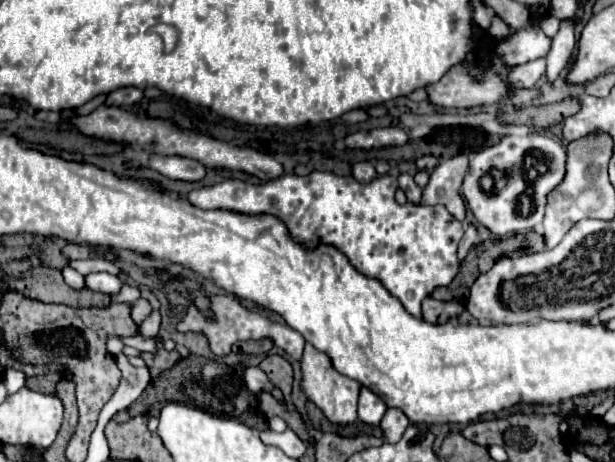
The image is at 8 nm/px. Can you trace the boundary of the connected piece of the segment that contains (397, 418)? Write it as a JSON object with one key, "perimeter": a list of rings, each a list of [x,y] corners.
{"perimeter":[[[389,408],[381,420],[381,430],[383,430],[383,436],[387,438],[387,442],[395,444],[397,440],[401,440],[405,428],[409,426],[409,420],[407,416],[397,410],[397,408]]]}

